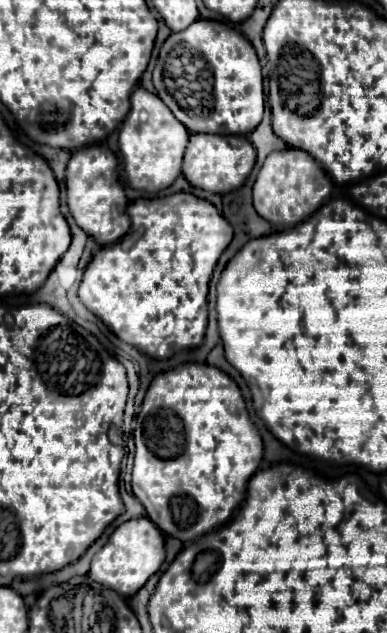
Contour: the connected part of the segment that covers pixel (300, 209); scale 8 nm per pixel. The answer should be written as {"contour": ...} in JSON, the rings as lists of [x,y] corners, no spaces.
{"contour":[[[286,148],[280,152],[272,152],[266,158],[254,182],[256,212],[270,224],[288,224],[288,226],[300,224],[304,218],[308,218],[312,212],[316,212],[322,206],[324,198],[332,190],[332,180],[326,178],[324,174],[326,172],[320,168],[320,164],[304,150]]]}

